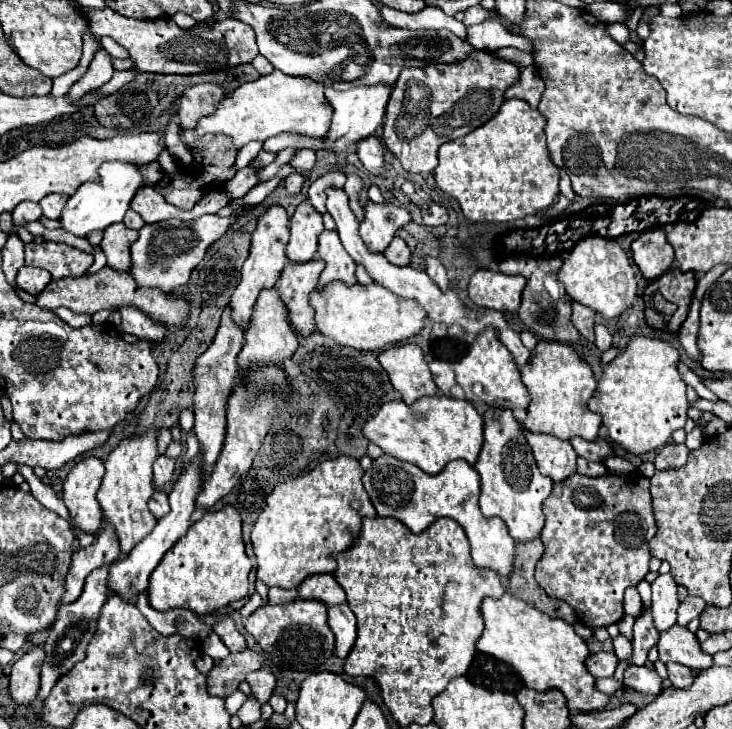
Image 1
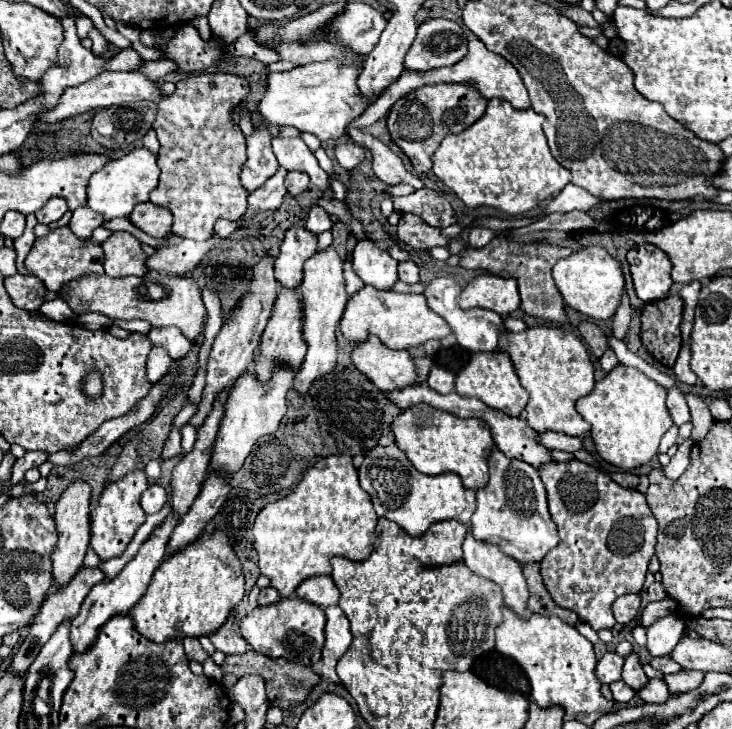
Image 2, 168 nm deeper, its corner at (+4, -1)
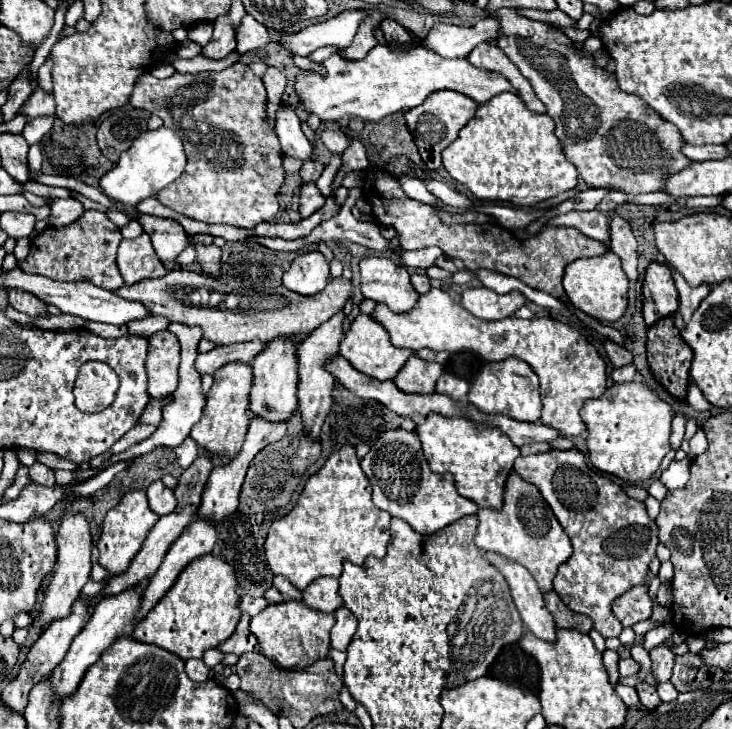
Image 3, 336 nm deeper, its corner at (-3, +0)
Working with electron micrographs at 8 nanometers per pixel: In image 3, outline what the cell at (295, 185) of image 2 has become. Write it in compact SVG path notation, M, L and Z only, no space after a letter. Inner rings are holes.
M309 159L309 161L305 161L305 165L299 173L301 173L303 181L317 181L319 175L323 173L323 169L325 169L325 165L321 159Z

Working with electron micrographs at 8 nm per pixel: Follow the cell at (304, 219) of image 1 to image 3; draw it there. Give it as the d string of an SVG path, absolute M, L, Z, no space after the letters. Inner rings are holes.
M319 251L299 255L283 275L283 285L299 295L315 295L329 281L329 263Z

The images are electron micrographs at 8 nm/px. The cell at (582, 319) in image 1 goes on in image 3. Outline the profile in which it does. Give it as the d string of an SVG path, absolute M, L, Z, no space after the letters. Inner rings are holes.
M613 341L605 343L605 351L607 351L613 367L625 367L625 365L633 363L633 355L625 347L621 347L621 345L613 343Z

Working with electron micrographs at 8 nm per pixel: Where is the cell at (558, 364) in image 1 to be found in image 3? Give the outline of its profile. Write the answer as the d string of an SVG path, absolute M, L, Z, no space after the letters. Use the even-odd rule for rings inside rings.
M431 289L427 295L421 295L417 307L413 307L407 315L393 313L387 305L379 303L373 317L387 327L395 347L405 347L411 351L427 347L435 353L475 351L487 363L505 361L509 357L525 361L541 379L541 423L557 429L563 437L575 437L587 431L581 423L579 411L587 399L601 397L607 389L607 365L599 351L577 329L549 317L535 317L529 321L517 317L507 317L503 321L481 321L455 303L443 289Z

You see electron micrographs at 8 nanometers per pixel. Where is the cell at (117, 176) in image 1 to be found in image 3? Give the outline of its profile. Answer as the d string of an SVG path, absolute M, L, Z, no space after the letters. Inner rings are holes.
M159 127L155 131L145 131L127 151L123 151L119 163L101 179L101 189L117 203L135 207L139 201L157 195L165 185L175 181L183 173L185 163L183 141L173 129Z

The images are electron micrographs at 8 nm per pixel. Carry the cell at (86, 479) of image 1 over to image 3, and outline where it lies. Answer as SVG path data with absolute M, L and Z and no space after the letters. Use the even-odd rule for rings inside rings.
M67 515L61 521L61 527L57 531L57 563L55 563L55 571L53 577L45 589L45 597L41 603L41 611L39 611L39 623L41 627L47 627L49 623L53 623L55 619L63 619L71 613L71 607L75 603L75 599L81 595L83 585L89 581L89 573L91 573L91 533L89 533L89 523L83 515Z

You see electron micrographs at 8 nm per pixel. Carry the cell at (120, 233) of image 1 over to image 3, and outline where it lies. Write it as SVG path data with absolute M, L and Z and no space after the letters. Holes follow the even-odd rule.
M147 233L135 239L121 241L119 253L117 253L117 265L127 285L139 283L143 279L167 275L167 269L163 263L159 263Z

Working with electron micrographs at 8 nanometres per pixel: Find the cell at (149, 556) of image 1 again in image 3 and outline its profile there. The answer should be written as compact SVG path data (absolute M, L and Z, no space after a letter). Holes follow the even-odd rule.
M143 585L139 587L133 587L133 589L127 589L119 595L113 595L113 597L105 597L97 603L91 619L87 621L87 625L81 629L81 633L73 639L65 659L53 669L51 673L51 685L53 685L53 693L55 693L55 699L57 701L63 701L65 697L73 695L75 689L79 687L85 671L97 663L97 659L101 657L101 653L117 639L117 637L127 637L131 635L133 631L133 619L135 619L135 611L139 609L139 603L141 603L141 593L143 593Z

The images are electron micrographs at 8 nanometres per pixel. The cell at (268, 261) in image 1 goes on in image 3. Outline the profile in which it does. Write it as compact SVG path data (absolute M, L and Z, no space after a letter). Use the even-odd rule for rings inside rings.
M227 363L227 367L221 367L215 371L215 383L207 391L207 405L203 409L201 421L191 429L191 439L211 455L211 461L215 465L223 463L227 465L239 449L243 447L247 427L249 427L249 415L247 415L247 391L251 391L251 365L241 363Z

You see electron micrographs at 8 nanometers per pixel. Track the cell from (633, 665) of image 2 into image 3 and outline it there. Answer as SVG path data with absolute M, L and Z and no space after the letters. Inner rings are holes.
M637 683L635 689L637 689L637 693L639 693L639 701L641 701L641 705L643 705L647 711L653 711L653 709L659 707L661 699L659 699L659 695L657 695L657 691L655 691L653 685Z

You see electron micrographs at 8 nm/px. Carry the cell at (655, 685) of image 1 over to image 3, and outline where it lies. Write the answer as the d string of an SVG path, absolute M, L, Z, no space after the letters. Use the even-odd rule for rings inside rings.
M667 681L667 683L661 683L659 687L657 687L657 693L659 693L659 697L661 697L661 701L663 703L671 703L671 701L675 701L677 699L677 689Z

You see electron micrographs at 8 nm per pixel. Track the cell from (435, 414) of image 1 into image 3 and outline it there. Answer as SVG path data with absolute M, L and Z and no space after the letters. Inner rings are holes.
M429 415L425 423L417 425L415 429L421 437L423 453L429 461L431 471L435 473L451 473L455 479L455 487L459 495L477 503L479 509L501 509L503 507L503 493L507 477L513 471L513 461L519 457L519 449L495 429L479 431L471 421L463 417L443 417L443 415Z

